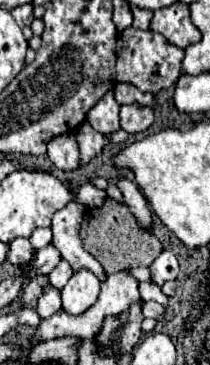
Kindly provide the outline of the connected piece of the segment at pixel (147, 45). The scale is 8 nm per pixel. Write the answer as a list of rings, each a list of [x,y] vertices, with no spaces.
[[[126,28],[118,36],[118,62],[116,62],[116,82],[128,82],[134,84],[140,92],[150,92],[158,94],[164,88],[170,88],[176,84],[180,78],[182,70],[182,58],[184,50],[178,46],[172,46],[166,42],[164,36],[148,30],[136,30],[136,28]]]

